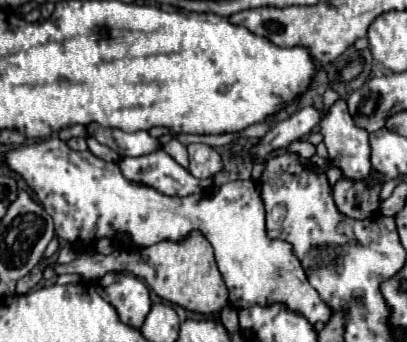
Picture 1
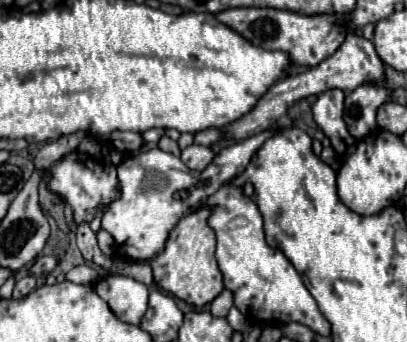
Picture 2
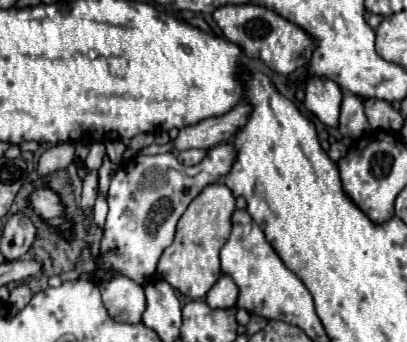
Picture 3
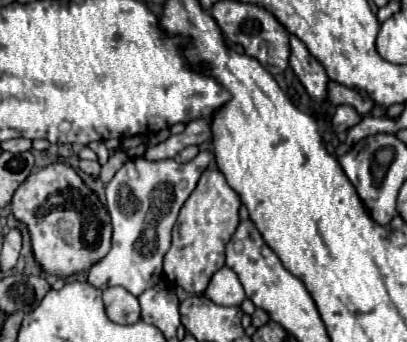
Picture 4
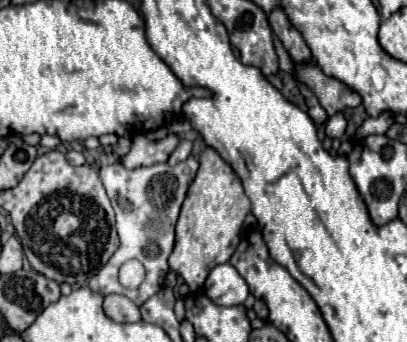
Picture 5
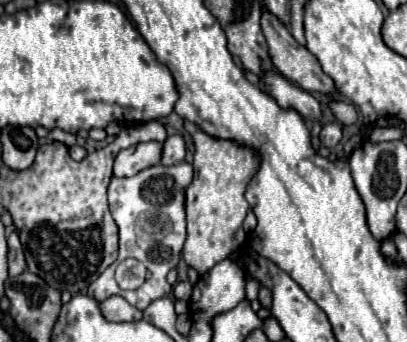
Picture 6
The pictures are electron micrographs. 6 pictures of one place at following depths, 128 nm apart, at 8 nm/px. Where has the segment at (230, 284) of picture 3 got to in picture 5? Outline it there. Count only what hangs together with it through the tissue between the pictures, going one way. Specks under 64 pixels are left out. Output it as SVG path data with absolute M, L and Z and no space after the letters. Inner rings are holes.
M218 264L212 268L204 282L204 294L214 302L214 304L244 304L248 298L248 284L246 280L236 272L232 264Z

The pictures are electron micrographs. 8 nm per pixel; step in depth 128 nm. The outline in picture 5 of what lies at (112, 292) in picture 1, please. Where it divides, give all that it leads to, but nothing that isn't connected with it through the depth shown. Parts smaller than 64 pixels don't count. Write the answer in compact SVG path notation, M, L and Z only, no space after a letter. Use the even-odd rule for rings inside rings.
M118 294L104 298L104 312L108 318L116 322L138 322L140 320L138 306L126 296L118 296Z

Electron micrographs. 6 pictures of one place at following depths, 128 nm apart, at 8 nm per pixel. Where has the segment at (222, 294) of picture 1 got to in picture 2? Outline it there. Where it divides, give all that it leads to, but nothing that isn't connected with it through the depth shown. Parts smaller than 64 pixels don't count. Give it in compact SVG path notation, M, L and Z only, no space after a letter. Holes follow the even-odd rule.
M206 204L192 210L190 214L186 214L172 230L164 252L150 260L150 266L154 270L154 282L162 290L178 296L180 300L184 300L188 304L200 306L200 308L210 304L224 290L222 274L220 274L216 258L214 258L216 234L208 226L210 214L212 214L212 208L208 208ZM38 256L36 262L30 266L30 274L32 276L40 276L42 272L48 274L54 270L54 266L56 266L56 260L52 256Z

